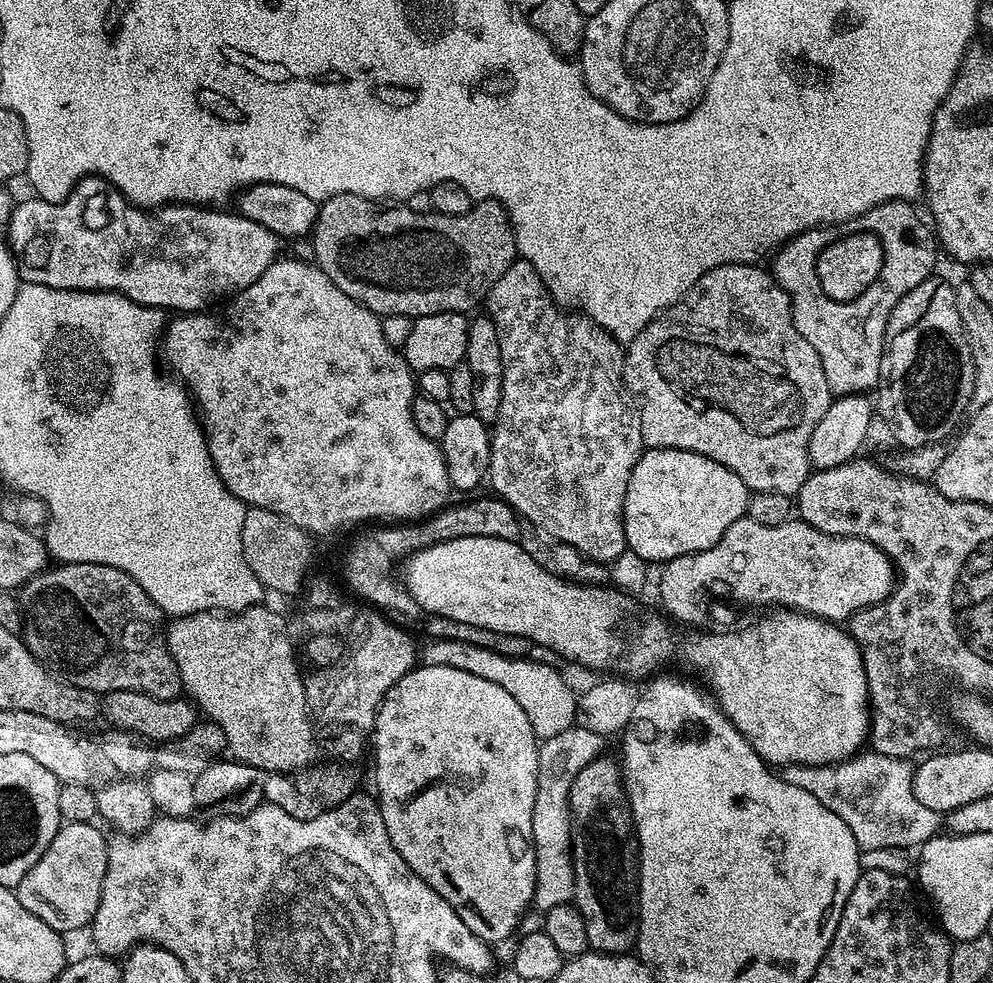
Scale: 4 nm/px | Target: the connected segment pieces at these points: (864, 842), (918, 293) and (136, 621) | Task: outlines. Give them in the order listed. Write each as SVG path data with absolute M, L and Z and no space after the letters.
M864 750L839 764L800 764L798 782L801 790L810 790L826 810L834 810L834 814L850 826L861 849L902 847L912 850L937 835L938 826L942 824L938 813L914 798L913 771L907 759Z
M936 279L923 280L900 299L890 314L884 335L880 382L874 389L874 404L879 419L880 416L884 419L885 426L904 450L947 441L947 436L957 431L960 415L967 413L972 404L976 362L970 354L962 318L958 318L956 289L951 283Z
M61 563L33 576L19 589L18 601L23 613L22 639L24 645L34 654L34 658L45 665L52 660L56 664L51 671L58 674L69 685L80 680L76 686L85 692L107 694L118 690L130 690L152 695L154 698L175 700L181 695L182 685L176 659L168 649L166 617L160 607L152 601L150 594L130 578L130 574L120 576L122 570L112 572L114 566L100 568L75 568L73 564Z

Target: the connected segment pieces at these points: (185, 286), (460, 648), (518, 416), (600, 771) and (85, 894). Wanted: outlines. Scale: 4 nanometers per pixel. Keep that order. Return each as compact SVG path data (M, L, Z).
M85 176L84 179L80 180L76 184L75 188L72 189L71 194L62 201L61 204L51 204L45 200L39 198L31 198L32 200L22 199L15 205L12 217L10 218L8 224L6 225L6 231L8 231L8 237L6 237L6 243L12 250L13 256L16 257L16 271L20 274L20 279L25 284L41 284L42 286L50 286L51 288L57 288L58 290L74 290L75 292L115 292L118 291L122 293L126 298L130 298L136 304L142 304L145 308L162 308L165 310L175 310L180 314L191 314L193 312L198 312L207 309L209 306L207 304L212 304L215 300L220 300L225 296L225 298L231 298L236 295L237 292L246 290L246 286L250 286L252 283L257 282L258 278L266 269L268 269L269 264L273 260L277 259L278 252L276 252L276 244L278 244L278 237L274 235L270 230L266 230L266 226L258 226L258 222L250 222L250 218L237 214L235 211L232 212L220 212L224 210L209 210L204 206L197 206L194 204L165 204L163 208L158 208L152 211L145 211L145 209L136 207L135 204L126 199L117 188L112 187L107 180L103 180L101 176Z
M437 640L431 641L432 645L423 645L424 650L428 653L426 656L429 664L445 664L446 666L454 666L454 670L466 670L466 674L475 674L478 678L486 678L486 682L494 682L494 686L498 686L502 690L506 690L506 694L510 694L510 698L517 706L524 711L526 718L530 722L530 726L534 730L537 741L543 742L554 738L554 734L562 734L562 730L573 727L576 724L576 701L577 693L572 693L572 688L551 668L548 664L539 664L533 658L517 658L514 656L503 656L494 650L486 650L482 646L474 646L470 642L458 642L457 640Z
M522 258L512 261L511 266L494 282L486 297L486 314L494 322L500 335L500 349L502 350L502 366L504 367L504 381L502 382L502 402L491 429L491 462L489 464L489 485L492 484L497 497L511 504L529 525L537 524L553 541L569 544L589 561L611 565L626 550L626 534L624 533L624 499L626 486L630 482L630 474L638 462L640 453L645 447L644 433L636 436L636 428L642 424L641 417L636 416L634 409L628 405L624 397L626 385L624 383L624 354L625 349L606 330L602 330L592 320L581 318L576 314L569 314L561 309L553 300L546 285L538 278L536 271Z
M607 754L590 761L574 778L568 795L575 870L574 903L586 922L589 949L628 954L635 949L640 925L638 845L632 812L624 789L622 768Z
M92 822L61 823L58 834L54 834L54 842L46 846L42 858L38 858L38 862L34 862L30 870L26 870L26 878L22 878L22 882L14 889L18 902L22 902L22 906L26 906L30 914L42 918L46 926L50 926L61 934L76 932L79 928L87 929L91 925L94 914L98 910L98 902L102 898L102 882L106 878L108 869L108 840L95 826L96 824Z

